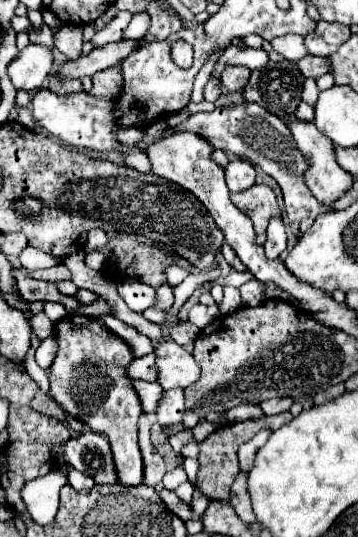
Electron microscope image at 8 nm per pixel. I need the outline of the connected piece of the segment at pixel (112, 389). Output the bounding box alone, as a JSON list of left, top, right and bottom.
[49,315,143,487]

